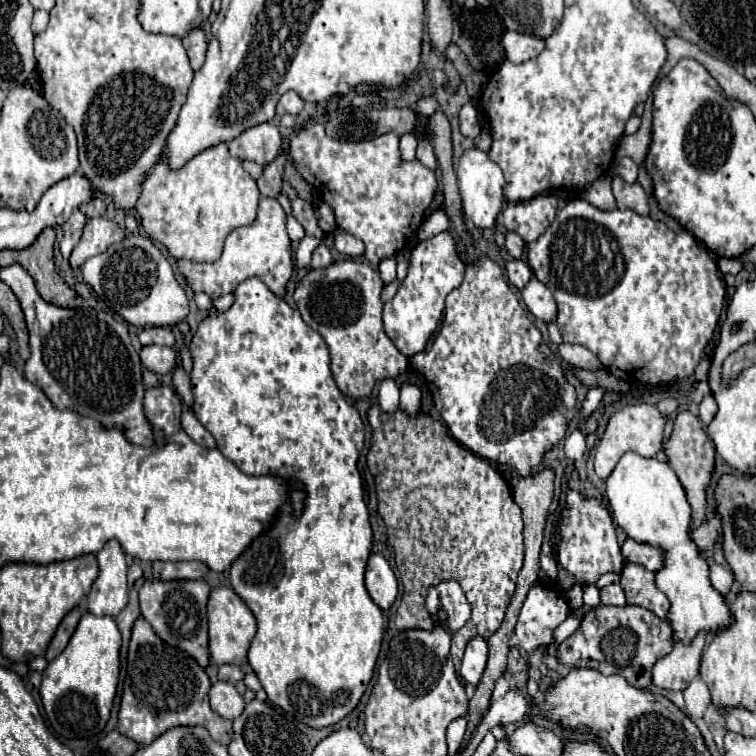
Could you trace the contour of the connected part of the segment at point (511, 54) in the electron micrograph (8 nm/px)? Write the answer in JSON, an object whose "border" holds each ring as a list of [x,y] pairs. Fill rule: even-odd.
{"border":[[[506,32],[502,38],[502,46],[506,50],[506,58],[514,64],[522,64],[530,58],[536,58],[544,50],[544,40],[520,34],[520,32]]]}

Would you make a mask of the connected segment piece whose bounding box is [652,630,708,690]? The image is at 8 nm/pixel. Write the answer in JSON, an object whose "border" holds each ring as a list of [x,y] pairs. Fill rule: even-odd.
{"border":[[[702,630],[688,644],[674,642],[674,650],[654,664],[652,684],[666,690],[684,690],[698,676],[706,636],[708,632]]]}

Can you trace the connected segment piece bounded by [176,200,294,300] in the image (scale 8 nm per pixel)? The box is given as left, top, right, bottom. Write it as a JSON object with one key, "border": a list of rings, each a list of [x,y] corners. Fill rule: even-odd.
{"border":[[[276,200],[260,202],[258,204],[258,216],[252,224],[244,228],[236,228],[224,244],[224,252],[216,262],[192,262],[192,260],[178,260],[178,270],[186,278],[186,284],[194,292],[206,292],[212,300],[220,298],[224,294],[232,294],[234,288],[246,280],[246,278],[260,278],[276,296],[286,296],[286,284],[292,276],[292,248],[290,238],[286,232],[286,212]]]}

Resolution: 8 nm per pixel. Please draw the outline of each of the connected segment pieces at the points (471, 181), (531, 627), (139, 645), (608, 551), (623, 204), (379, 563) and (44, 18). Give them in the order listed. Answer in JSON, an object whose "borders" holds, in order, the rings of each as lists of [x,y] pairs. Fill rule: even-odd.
{"borders":[[[[470,148],[470,150],[464,150],[464,154],[458,160],[456,178],[458,178],[460,196],[462,196],[464,216],[470,222],[474,222],[478,228],[492,228],[504,204],[504,184],[506,182],[504,182],[500,166],[494,164],[486,152],[478,148]]],[[[534,586],[524,600],[514,630],[516,642],[522,650],[532,652],[556,644],[554,632],[568,618],[570,606],[560,590]]],[[[138,620],[132,628],[128,650],[128,672],[118,712],[118,732],[132,738],[140,746],[152,744],[160,734],[176,726],[204,726],[210,736],[220,742],[230,742],[232,722],[216,714],[208,704],[210,680],[206,672],[184,652],[162,644],[146,620]]],[[[568,490],[566,510],[560,520],[560,540],[556,544],[556,560],[558,564],[570,572],[580,584],[594,584],[600,576],[614,572],[620,574],[624,566],[624,558],[620,546],[616,542],[616,532],[612,526],[612,518],[604,504],[594,498],[582,498],[578,492]]],[[[616,176],[612,180],[612,192],[616,196],[616,202],[618,202],[620,210],[630,208],[640,216],[648,214],[648,196],[644,194],[644,190],[638,182],[636,184],[626,184],[620,176]]],[[[372,554],[368,560],[366,590],[382,610],[388,610],[398,596],[398,580],[390,564],[380,554]]],[[[36,10],[34,20],[32,20],[32,30],[34,30],[34,34],[42,32],[46,26],[48,26],[48,12],[46,12],[46,10]]]]}

